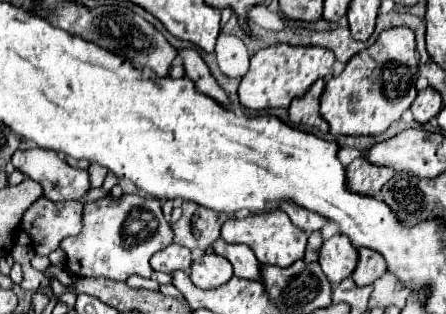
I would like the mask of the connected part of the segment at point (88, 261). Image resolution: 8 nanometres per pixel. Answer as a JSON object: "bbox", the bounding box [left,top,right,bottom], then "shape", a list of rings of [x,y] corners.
{"bbox":[60,193,174,281],"shape":[[[124,193],[122,197],[112,197],[106,195],[98,201],[92,203],[84,203],[84,227],[78,235],[74,237],[66,237],[60,247],[66,251],[66,267],[74,273],[74,275],[82,275],[82,277],[106,277],[106,279],[118,279],[118,281],[126,281],[128,275],[136,273],[142,277],[150,277],[152,275],[152,267],[150,267],[150,257],[160,251],[162,247],[168,247],[172,243],[174,231],[170,227],[170,223],[164,219],[162,209],[160,209],[160,201],[158,199],[146,199],[138,193]]]}

